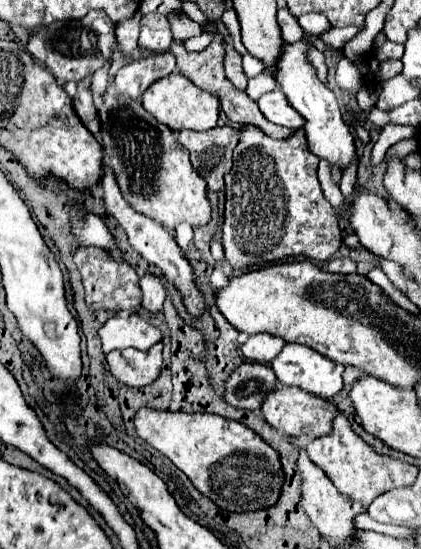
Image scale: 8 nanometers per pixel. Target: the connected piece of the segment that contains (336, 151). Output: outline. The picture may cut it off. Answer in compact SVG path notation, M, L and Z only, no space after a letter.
M299 40L295 44L285 44L283 54L279 56L279 62L277 62L277 74L275 76L281 84L283 94L289 100L289 104L305 120L303 132L307 136L307 146L309 146L311 154L319 156L321 160L327 160L331 170L339 168L339 172L343 174L349 164L359 162L359 156L355 152L355 144L353 144L353 136L349 132L349 126L345 124L345 120L341 116L341 108L337 104L335 94L315 76L315 68L307 62L309 44L311 44L309 40Z

